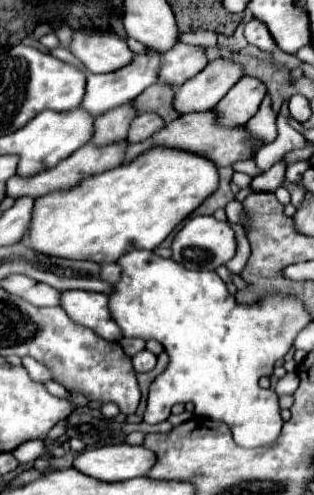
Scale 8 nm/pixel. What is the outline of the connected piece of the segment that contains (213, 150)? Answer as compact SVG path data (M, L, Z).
M213 110L183 114L181 118L169 122L163 130L159 130L149 140L145 140L141 144L131 144L127 148L125 162L133 160L135 156L139 156L139 152L149 150L149 146L171 146L171 148L181 148L181 150L197 152L197 154L207 156L209 160L213 160L217 166L231 166L233 162L237 162L237 160L249 160L255 154L255 138L251 136L251 132L245 126L227 128L227 126L217 124L217 116L213 116Z

